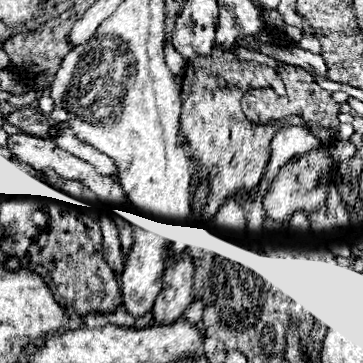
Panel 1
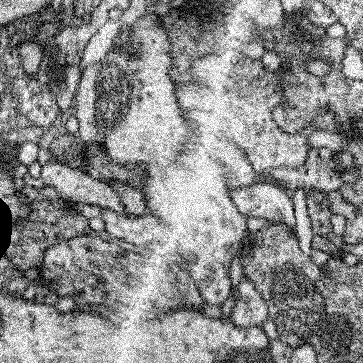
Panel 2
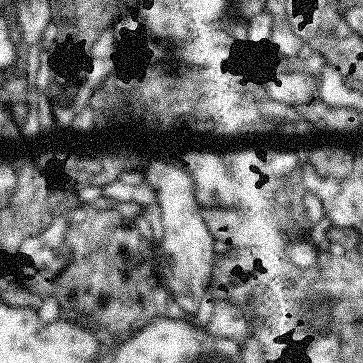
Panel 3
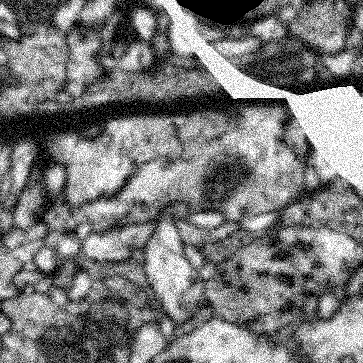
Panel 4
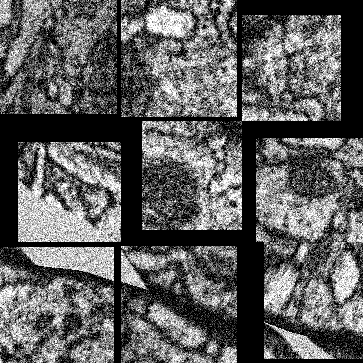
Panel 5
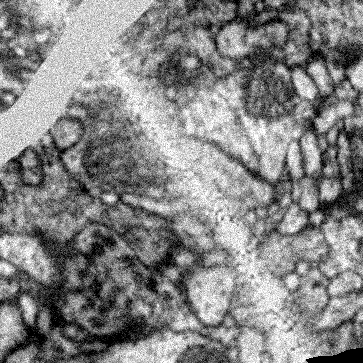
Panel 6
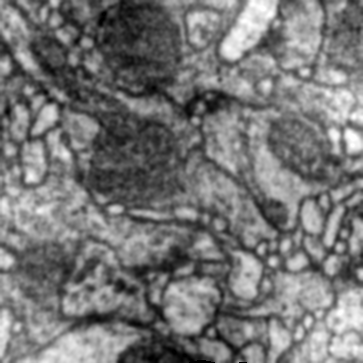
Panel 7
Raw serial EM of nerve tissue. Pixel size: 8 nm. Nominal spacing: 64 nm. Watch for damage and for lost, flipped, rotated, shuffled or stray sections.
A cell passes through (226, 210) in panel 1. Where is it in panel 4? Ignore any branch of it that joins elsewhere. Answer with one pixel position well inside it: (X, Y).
(112, 247)

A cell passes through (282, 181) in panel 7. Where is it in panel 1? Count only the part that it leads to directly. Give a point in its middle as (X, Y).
(214, 116)

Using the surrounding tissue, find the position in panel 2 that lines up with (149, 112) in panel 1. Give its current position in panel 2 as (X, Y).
(155, 134)

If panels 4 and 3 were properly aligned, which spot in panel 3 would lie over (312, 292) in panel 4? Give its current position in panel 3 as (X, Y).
(63, 297)

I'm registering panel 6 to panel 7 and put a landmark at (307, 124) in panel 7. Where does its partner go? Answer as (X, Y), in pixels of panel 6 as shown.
(271, 65)

